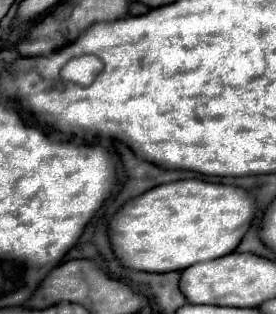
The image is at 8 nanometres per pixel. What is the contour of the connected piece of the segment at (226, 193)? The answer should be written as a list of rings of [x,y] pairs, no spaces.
[[[200,179],[158,185],[120,207],[108,223],[116,259],[134,271],[168,273],[228,255],[242,241],[256,213],[256,201],[240,187]]]

